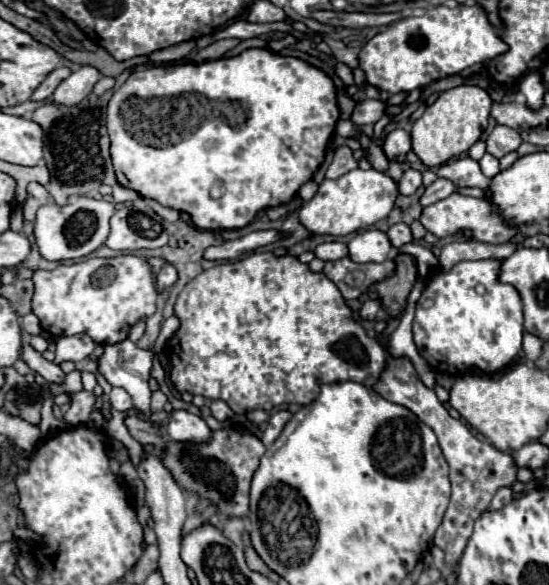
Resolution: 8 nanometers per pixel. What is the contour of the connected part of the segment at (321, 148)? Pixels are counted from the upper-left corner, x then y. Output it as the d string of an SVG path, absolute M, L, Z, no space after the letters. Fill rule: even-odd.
M250 48L232 58L218 58L218 60L208 60L208 62L200 62L200 64L188 62L188 64L176 64L176 66L168 66L168 68L158 66L158 68L150 68L144 72L134 72L112 94L112 98L108 102L106 128L108 128L108 136L110 136L110 154L112 154L112 164L114 164L118 184L142 194L144 198L156 200L162 206L190 214L192 224L198 230L236 230L236 228L248 226L260 210L272 208L272 206L282 206L282 204L290 202L298 194L298 190L314 178L316 170L324 162L324 154L332 142L338 118L340 118L340 108L336 102L336 86L326 72L322 72L320 68L316 68L300 58L280 56L266 48ZM214 186L216 186L216 192L222 192L218 198L212 196Z

